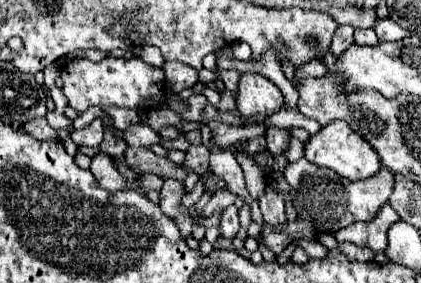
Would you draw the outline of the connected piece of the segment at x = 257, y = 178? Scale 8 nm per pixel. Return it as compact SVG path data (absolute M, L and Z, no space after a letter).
M231 145L227 149L232 150L232 154L235 156L242 170L244 170L244 176L246 176L246 188L248 188L250 196L252 196L256 202L260 202L260 196L264 196L264 190L266 190L262 170L252 162L250 156L241 154L234 145Z

